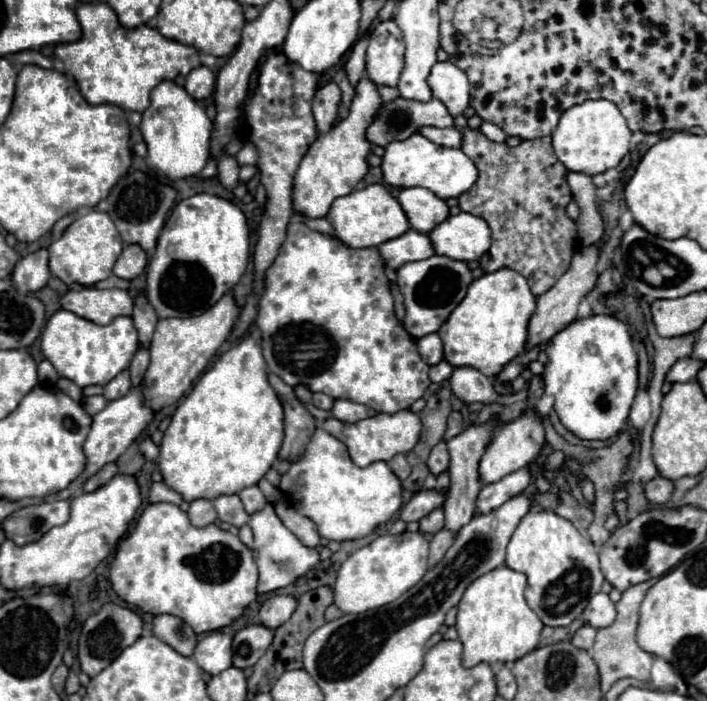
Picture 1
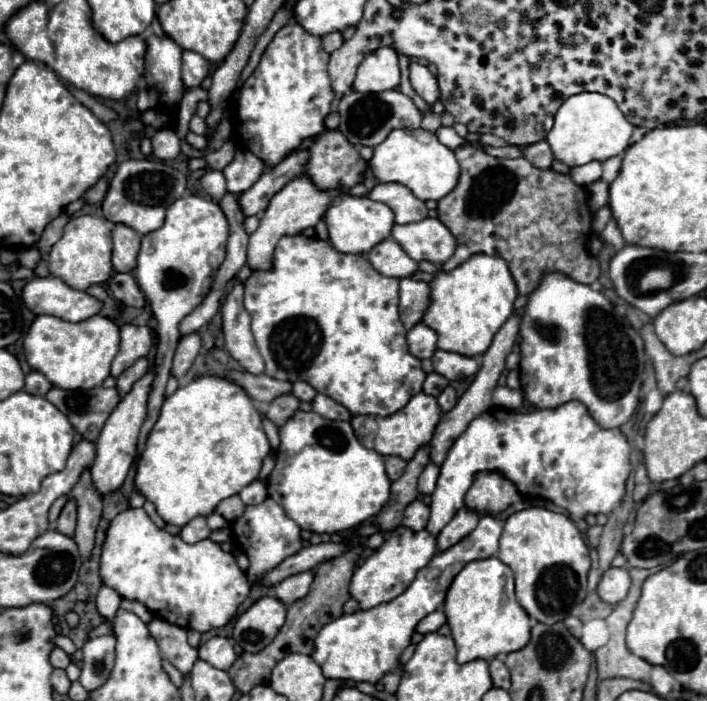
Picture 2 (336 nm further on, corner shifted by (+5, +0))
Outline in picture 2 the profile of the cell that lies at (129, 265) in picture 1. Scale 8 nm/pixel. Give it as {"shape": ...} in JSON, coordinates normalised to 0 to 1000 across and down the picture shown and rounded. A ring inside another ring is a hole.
{"shape":[[[165,318],[160,327],[160,384],[165,389],[182,389],[191,384],[199,335],[185,324]]]}

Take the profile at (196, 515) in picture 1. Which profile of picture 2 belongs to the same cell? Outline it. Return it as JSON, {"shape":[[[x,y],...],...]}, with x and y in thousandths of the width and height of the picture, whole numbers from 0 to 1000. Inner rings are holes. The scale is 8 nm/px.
{"shape":[[[276,738],[273,743],[267,743],[259,755],[256,755],[256,769],[262,775],[279,775],[293,769],[298,760],[298,755],[290,746],[290,738]]]}

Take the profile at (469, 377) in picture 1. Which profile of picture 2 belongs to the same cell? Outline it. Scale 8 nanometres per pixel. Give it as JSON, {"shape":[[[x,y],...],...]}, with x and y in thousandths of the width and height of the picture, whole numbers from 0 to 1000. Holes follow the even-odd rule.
{"shape":[[[618,498],[612,504],[610,515],[612,515],[612,526],[621,535],[632,538],[635,544],[666,538],[678,526],[678,518],[672,515],[672,509],[658,509],[658,506],[641,504],[641,501],[624,501],[624,498]]]}

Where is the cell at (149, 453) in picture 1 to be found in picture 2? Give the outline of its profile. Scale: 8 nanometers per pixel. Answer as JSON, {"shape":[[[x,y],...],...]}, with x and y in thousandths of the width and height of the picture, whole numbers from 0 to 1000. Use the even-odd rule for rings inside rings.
{"shape":[[[216,526],[208,529],[191,549],[188,555],[180,561],[177,569],[171,569],[171,575],[165,578],[165,583],[154,592],[154,598],[149,601],[143,621],[134,632],[134,658],[129,663],[129,683],[132,683],[132,695],[134,700],[149,709],[151,703],[160,703],[163,698],[168,698],[185,669],[185,660],[191,655],[191,643],[194,643],[194,623],[197,623],[197,612],[205,601],[208,592],[208,563],[211,563],[211,549],[216,544]]]}

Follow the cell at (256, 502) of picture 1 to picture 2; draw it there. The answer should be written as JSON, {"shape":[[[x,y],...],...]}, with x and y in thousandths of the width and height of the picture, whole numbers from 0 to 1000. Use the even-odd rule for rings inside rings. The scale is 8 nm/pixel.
{"shape":[[[361,683],[358,689],[352,689],[352,692],[338,703],[338,709],[347,715],[347,720],[364,720],[364,718],[375,715],[375,709],[378,709],[378,695],[375,695],[372,686]]]}

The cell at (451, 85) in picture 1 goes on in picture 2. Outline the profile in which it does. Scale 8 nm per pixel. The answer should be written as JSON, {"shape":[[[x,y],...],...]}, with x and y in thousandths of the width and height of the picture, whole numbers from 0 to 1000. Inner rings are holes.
{"shape":[[[590,87],[579,90],[579,116],[584,127],[607,147],[612,150],[621,141],[621,121],[618,113],[610,107],[610,101],[601,93],[593,93]]]}

